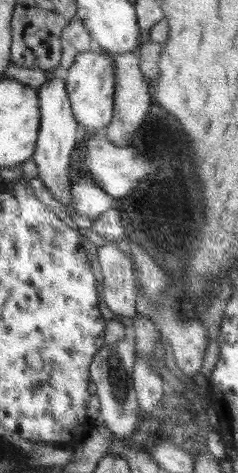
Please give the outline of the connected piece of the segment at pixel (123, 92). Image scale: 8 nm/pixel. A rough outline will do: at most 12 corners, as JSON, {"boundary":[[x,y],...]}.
{"boundary":[[139,48],[107,52],[116,69],[106,139],[129,147],[151,105]]}

